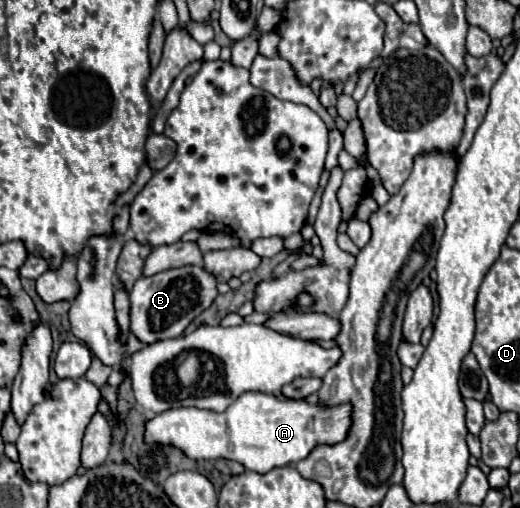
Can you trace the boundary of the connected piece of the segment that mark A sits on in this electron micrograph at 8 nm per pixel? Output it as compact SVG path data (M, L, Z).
M245 392L241 394L227 410L213 412L201 408L169 408L155 418L147 420L143 440L147 444L169 444L185 452L191 460L217 460L227 458L241 462L247 470L269 472L277 466L287 466L303 460L317 444L335 444L345 438L349 430L349 404L337 408L321 408L319 404L307 404L305 400L277 400L275 396L265 396L263 392Z

